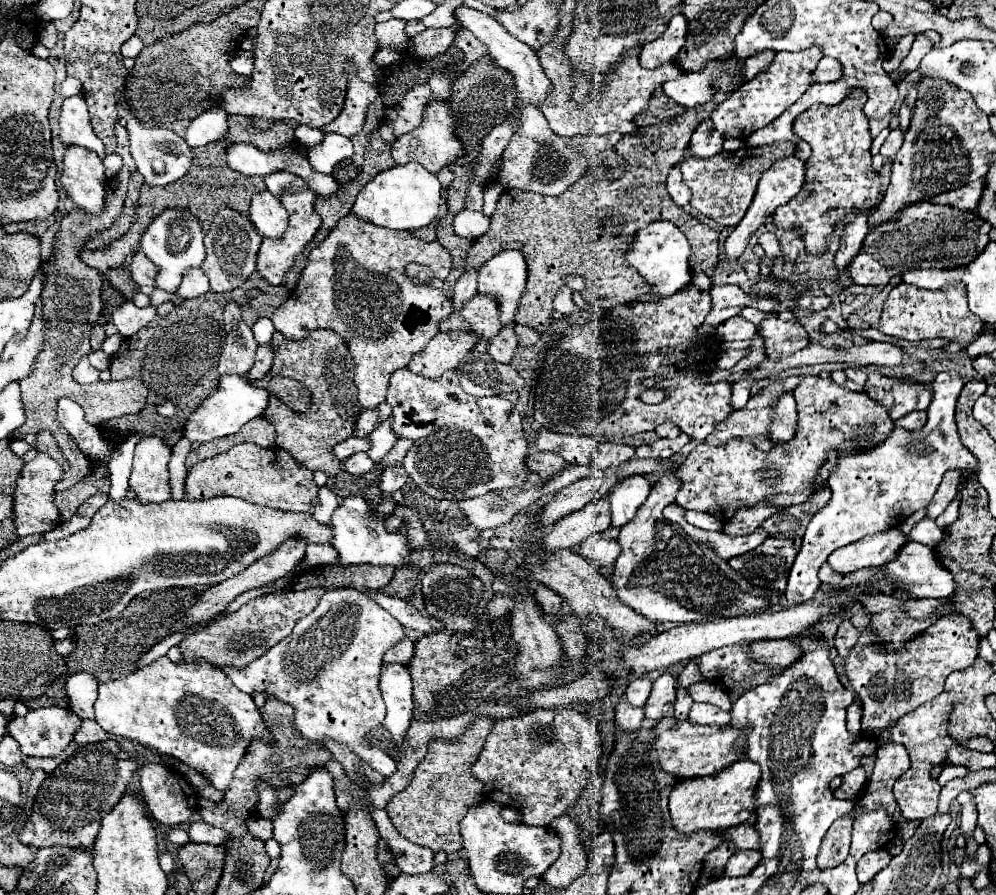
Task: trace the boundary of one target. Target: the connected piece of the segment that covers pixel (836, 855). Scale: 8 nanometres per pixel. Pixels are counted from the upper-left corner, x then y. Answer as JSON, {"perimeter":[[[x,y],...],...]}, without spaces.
{"perimeter":[[[844,816],[830,826],[818,850],[818,868],[834,868],[846,860],[850,848],[850,834],[852,816]]]}

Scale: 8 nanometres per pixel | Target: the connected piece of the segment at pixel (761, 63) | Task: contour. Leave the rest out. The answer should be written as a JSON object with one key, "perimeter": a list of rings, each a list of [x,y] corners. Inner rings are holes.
{"perimeter":[[[764,50],[764,52],[754,54],[752,58],[748,58],[746,60],[746,80],[750,80],[750,76],[756,76],[762,68],[768,68],[774,54],[776,54],[774,50]]]}

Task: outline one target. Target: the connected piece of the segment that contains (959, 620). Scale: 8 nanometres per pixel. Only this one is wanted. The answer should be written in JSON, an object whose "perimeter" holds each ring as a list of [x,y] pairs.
{"perimeter":[[[854,614],[850,618],[854,628],[860,630],[860,638],[852,646],[852,650],[850,650],[848,658],[846,658],[846,674],[848,674],[848,680],[854,686],[856,694],[860,694],[860,702],[862,702],[862,732],[876,736],[882,730],[886,730],[890,726],[890,722],[896,722],[904,714],[916,710],[924,702],[928,702],[934,696],[938,696],[942,692],[944,680],[948,678],[950,672],[970,666],[976,660],[976,656],[978,656],[980,636],[974,630],[974,626],[972,626],[968,616],[964,616],[964,614],[948,614],[948,616],[942,616],[940,620],[936,620],[932,626],[928,626],[924,632],[910,636],[908,642],[900,650],[888,652],[884,648],[876,648],[876,636],[870,630],[870,620],[872,620],[870,614]]]}

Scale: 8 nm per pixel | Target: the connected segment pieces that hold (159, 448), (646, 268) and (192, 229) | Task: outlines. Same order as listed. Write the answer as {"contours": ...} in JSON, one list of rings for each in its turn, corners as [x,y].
{"contours":[[[[146,436],[136,444],[130,486],[142,502],[164,502],[170,498],[170,446],[158,436]]],[[[654,222],[648,224],[642,232],[638,232],[636,242],[630,248],[626,260],[652,284],[650,288],[652,294],[656,294],[658,298],[666,298],[690,282],[688,256],[690,256],[690,244],[686,236],[682,236],[680,228],[674,226],[672,222]]],[[[166,208],[148,224],[148,228],[142,234],[140,248],[160,268],[160,274],[156,276],[156,288],[170,292],[170,294],[176,292],[176,288],[180,286],[182,274],[188,268],[202,264],[206,256],[202,240],[204,240],[202,224],[196,220],[196,216],[192,216],[190,210],[184,210],[184,208]]]]}

